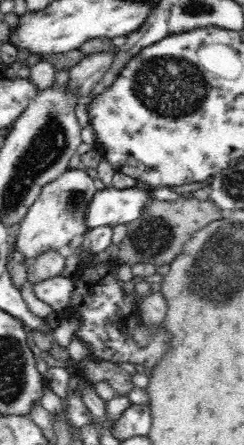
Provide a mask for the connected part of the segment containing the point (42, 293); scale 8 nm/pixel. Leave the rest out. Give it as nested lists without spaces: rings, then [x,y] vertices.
[[[56,276],[44,280],[34,286],[37,298],[49,304],[54,311],[62,313],[70,307],[70,300],[74,294],[74,281],[72,278]]]

